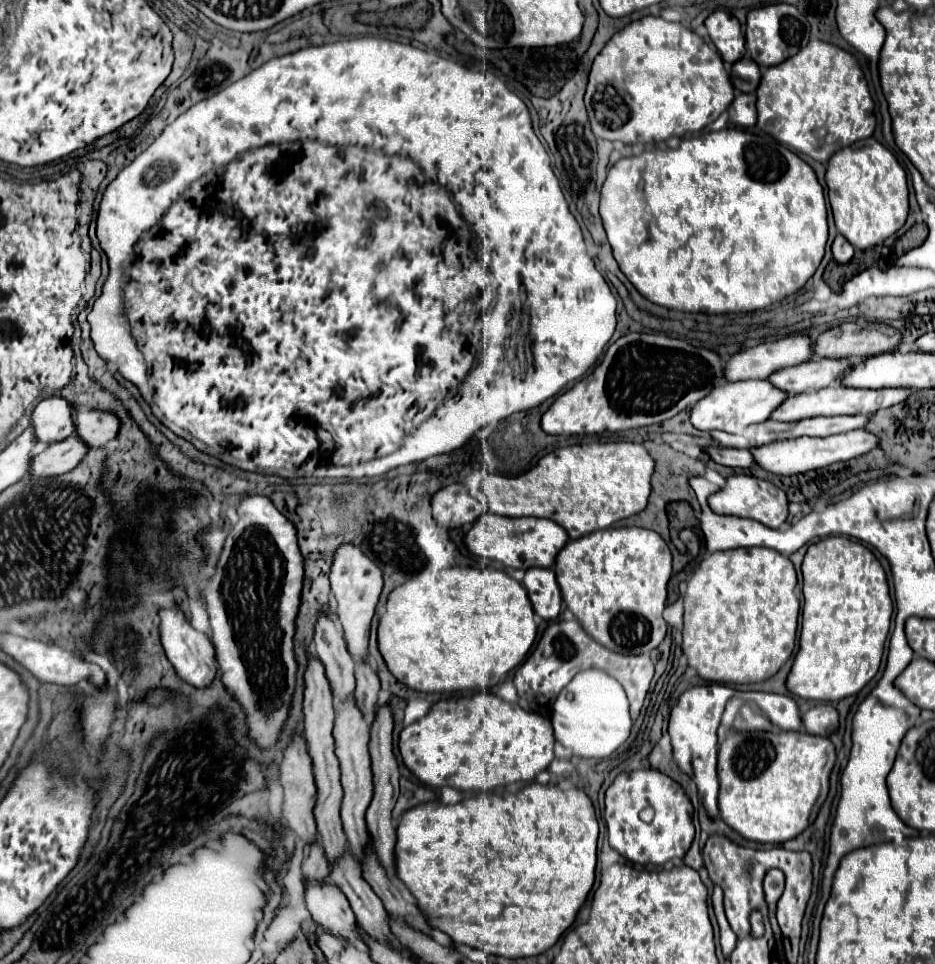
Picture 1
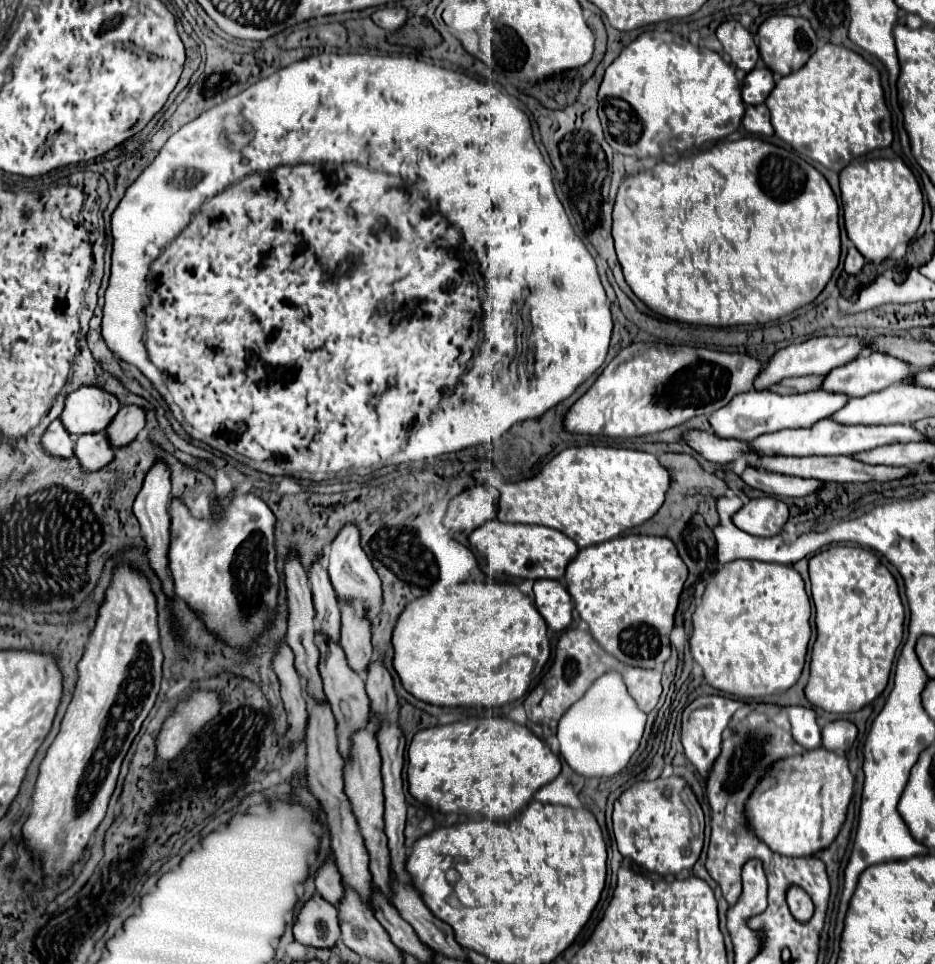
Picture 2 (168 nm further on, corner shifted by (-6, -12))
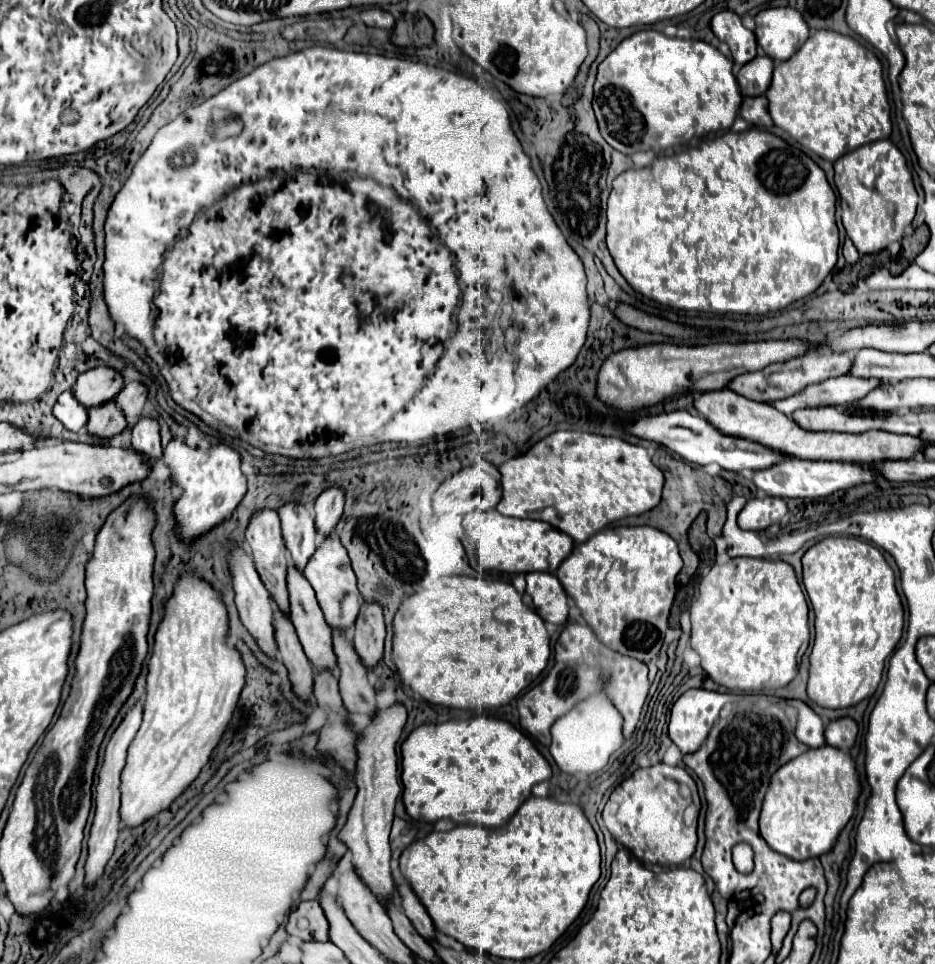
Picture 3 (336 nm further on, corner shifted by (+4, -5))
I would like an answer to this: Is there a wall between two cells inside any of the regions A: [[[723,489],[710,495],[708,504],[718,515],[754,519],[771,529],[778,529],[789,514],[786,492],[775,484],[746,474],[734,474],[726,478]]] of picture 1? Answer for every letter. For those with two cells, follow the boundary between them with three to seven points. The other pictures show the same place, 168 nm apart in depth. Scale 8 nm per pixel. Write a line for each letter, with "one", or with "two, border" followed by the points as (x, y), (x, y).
A: one

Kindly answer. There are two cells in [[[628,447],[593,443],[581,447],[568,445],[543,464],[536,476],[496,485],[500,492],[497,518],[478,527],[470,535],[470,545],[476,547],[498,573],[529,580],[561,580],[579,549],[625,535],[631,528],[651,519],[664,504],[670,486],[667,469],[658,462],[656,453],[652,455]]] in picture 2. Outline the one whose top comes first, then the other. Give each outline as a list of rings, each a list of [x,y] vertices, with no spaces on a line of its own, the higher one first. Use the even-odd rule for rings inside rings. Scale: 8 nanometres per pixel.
[[[587,444],[565,446],[561,453],[540,467],[536,476],[496,485],[500,492],[497,519],[506,523],[542,525],[558,529],[576,542],[579,549],[625,535],[631,528],[651,519],[664,504],[670,474],[658,462],[656,453],[628,449],[629,446]]]
[[[497,518],[478,527],[470,535],[470,545],[476,547],[482,557],[488,559],[494,571],[529,580],[561,580],[566,566],[579,550],[576,542],[564,533],[558,532],[558,529],[533,524],[511,524],[499,521]]]

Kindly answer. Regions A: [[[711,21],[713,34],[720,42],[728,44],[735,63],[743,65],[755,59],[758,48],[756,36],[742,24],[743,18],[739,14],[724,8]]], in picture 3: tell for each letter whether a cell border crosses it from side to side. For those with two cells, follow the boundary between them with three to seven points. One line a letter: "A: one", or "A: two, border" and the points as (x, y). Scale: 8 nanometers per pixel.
A: one

